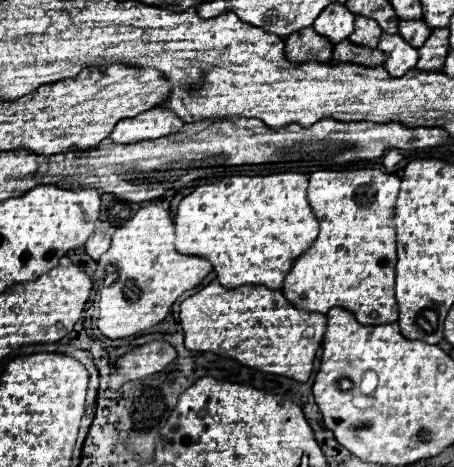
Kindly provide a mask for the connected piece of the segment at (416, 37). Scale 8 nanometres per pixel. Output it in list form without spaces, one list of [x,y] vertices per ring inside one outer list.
[[[401,20],[399,22],[399,34],[413,48],[421,48],[425,44],[425,40],[429,38],[431,28],[427,24],[423,24],[423,20]]]

